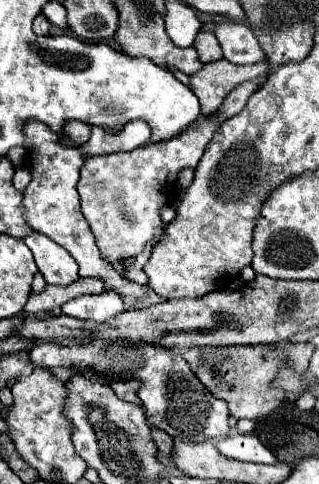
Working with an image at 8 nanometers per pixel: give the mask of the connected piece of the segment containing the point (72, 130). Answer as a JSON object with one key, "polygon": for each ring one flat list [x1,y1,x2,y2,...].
{"polygon":[[70,120,68,124,64,124,64,128,62,128,62,134,64,136,68,136,74,144,86,144,88,142,88,138,90,138,90,126,88,124,84,124,84,122,80,122,80,120]]}

